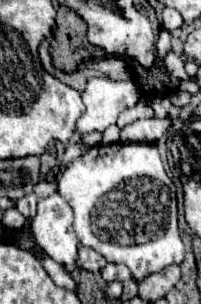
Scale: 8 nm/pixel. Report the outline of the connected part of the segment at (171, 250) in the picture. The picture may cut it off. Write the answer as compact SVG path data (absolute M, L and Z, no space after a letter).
M111 143L95 145L77 157L59 179L59 195L75 211L75 231L81 245L101 253L111 263L123 263L141 281L145 275L157 273L171 263L181 263L185 249L177 229L177 197L175 183L163 169L155 143Z

